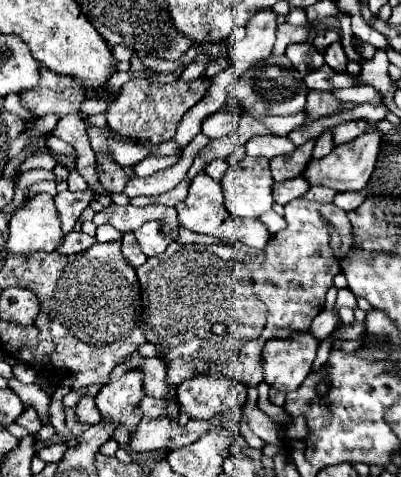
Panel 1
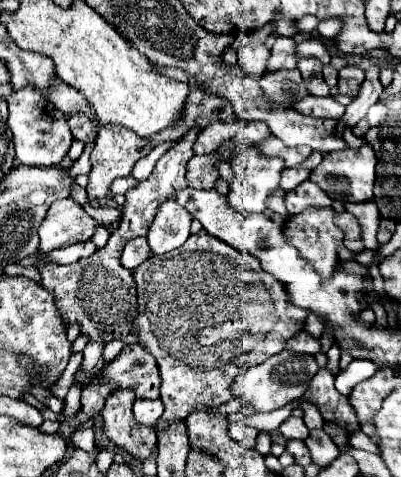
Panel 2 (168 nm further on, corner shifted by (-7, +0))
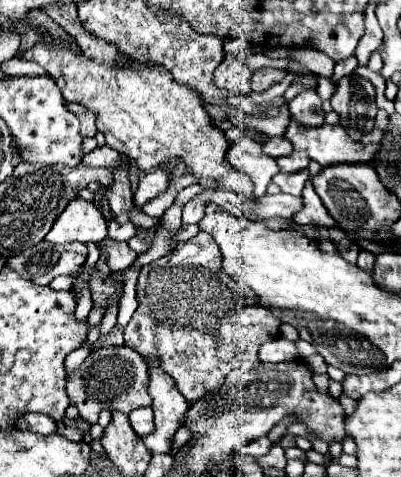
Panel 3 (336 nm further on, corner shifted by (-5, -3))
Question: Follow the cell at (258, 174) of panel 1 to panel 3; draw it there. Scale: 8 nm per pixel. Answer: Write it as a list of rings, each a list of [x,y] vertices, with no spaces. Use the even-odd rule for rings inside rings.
[[[247,136],[239,138],[235,144],[231,144],[227,148],[225,160],[233,168],[245,172],[251,178],[251,182],[253,182],[253,194],[257,198],[265,194],[267,184],[271,182],[273,174],[279,172],[275,158],[267,156],[261,150],[261,144],[255,142],[255,140],[251,140],[251,138],[247,138]]]

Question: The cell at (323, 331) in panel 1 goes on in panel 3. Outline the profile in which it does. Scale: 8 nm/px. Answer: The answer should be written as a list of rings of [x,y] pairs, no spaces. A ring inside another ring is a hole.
[[[275,338],[261,346],[259,360],[261,362],[289,362],[297,360],[297,344],[287,338]]]

